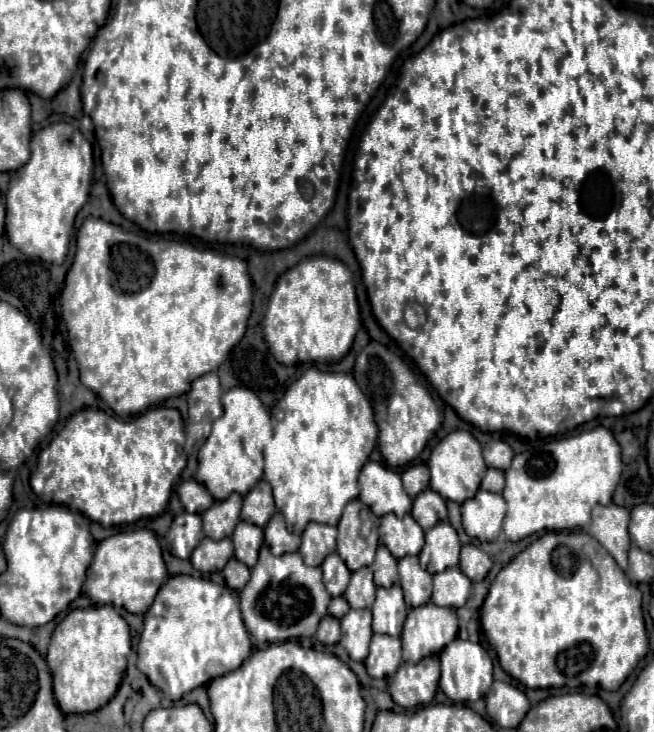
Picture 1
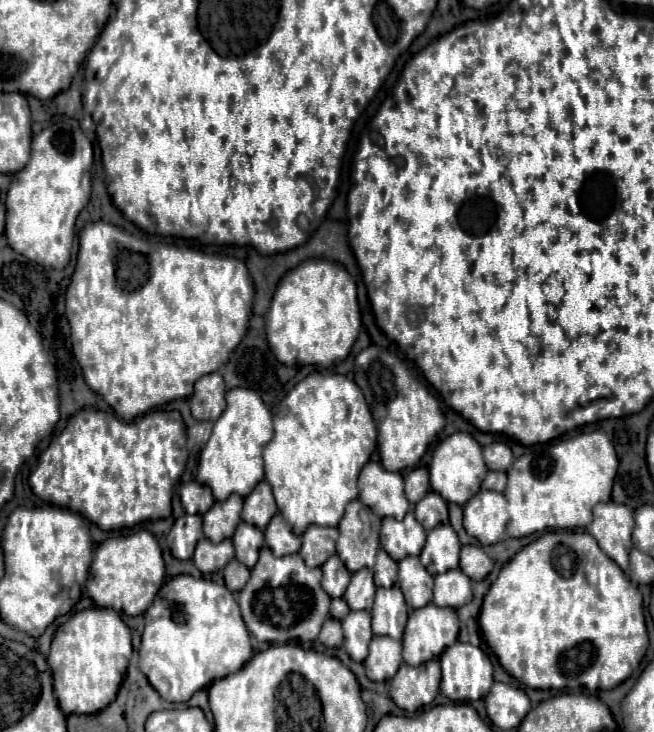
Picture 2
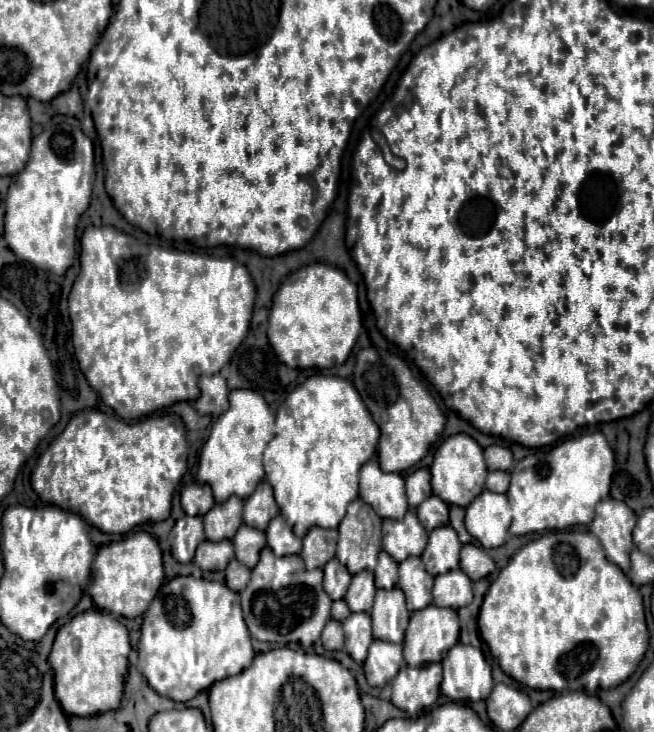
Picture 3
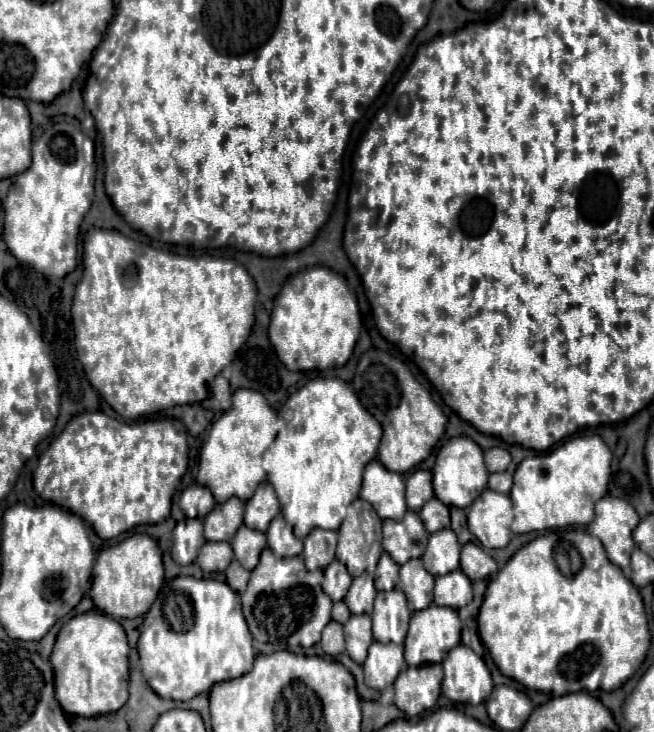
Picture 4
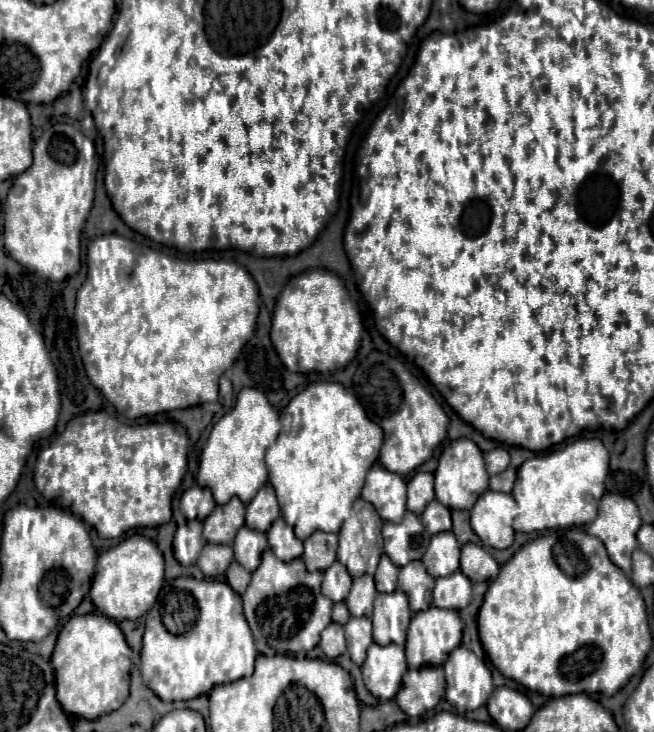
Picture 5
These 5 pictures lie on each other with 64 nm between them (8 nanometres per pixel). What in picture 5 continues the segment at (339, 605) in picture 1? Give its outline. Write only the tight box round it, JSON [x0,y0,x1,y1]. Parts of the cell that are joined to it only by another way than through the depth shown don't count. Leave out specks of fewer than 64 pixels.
[332,602,350,624]

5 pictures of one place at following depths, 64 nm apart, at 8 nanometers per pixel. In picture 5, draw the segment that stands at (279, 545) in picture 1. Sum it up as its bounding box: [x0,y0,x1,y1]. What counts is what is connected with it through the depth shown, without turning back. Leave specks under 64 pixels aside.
[268,518,304,562]

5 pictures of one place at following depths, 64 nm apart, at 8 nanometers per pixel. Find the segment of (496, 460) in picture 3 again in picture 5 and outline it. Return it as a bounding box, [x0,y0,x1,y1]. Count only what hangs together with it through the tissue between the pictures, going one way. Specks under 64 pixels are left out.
[484,448,510,474]

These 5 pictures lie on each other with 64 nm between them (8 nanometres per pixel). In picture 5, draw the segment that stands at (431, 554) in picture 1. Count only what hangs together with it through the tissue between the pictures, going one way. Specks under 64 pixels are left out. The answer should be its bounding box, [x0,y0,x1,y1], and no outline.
[422,532,460,578]

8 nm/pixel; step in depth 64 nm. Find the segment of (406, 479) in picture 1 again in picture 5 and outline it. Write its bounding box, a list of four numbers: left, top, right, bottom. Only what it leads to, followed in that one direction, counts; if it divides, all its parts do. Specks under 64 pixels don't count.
[408,472,434,516]

